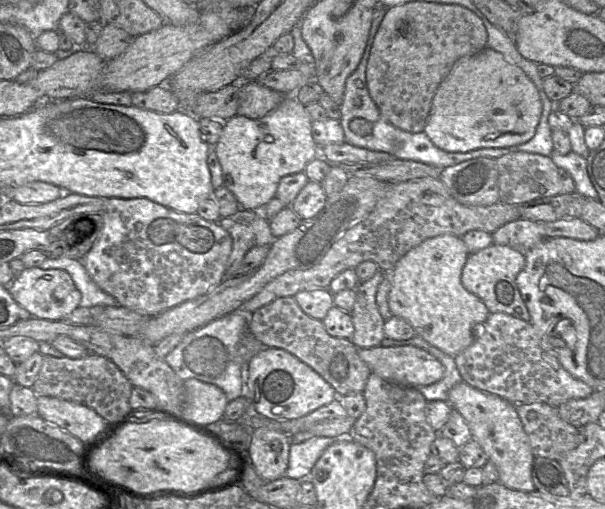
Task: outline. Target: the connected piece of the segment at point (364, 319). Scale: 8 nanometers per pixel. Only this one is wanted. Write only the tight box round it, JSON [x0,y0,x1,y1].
[350,271,386,348]

